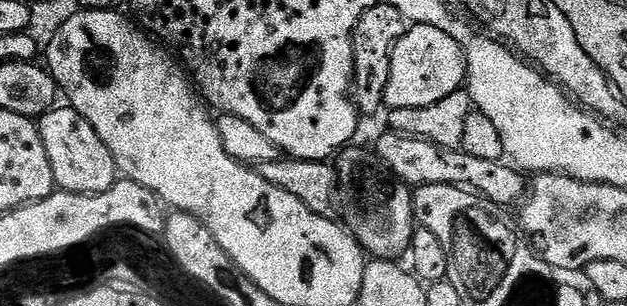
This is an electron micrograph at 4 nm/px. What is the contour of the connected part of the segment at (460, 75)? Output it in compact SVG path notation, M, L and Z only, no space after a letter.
M428 24L411 26L392 52L390 78L384 96L385 106L393 110L438 103L439 99L444 99L465 84L467 69L461 45L451 39L450 35Z

